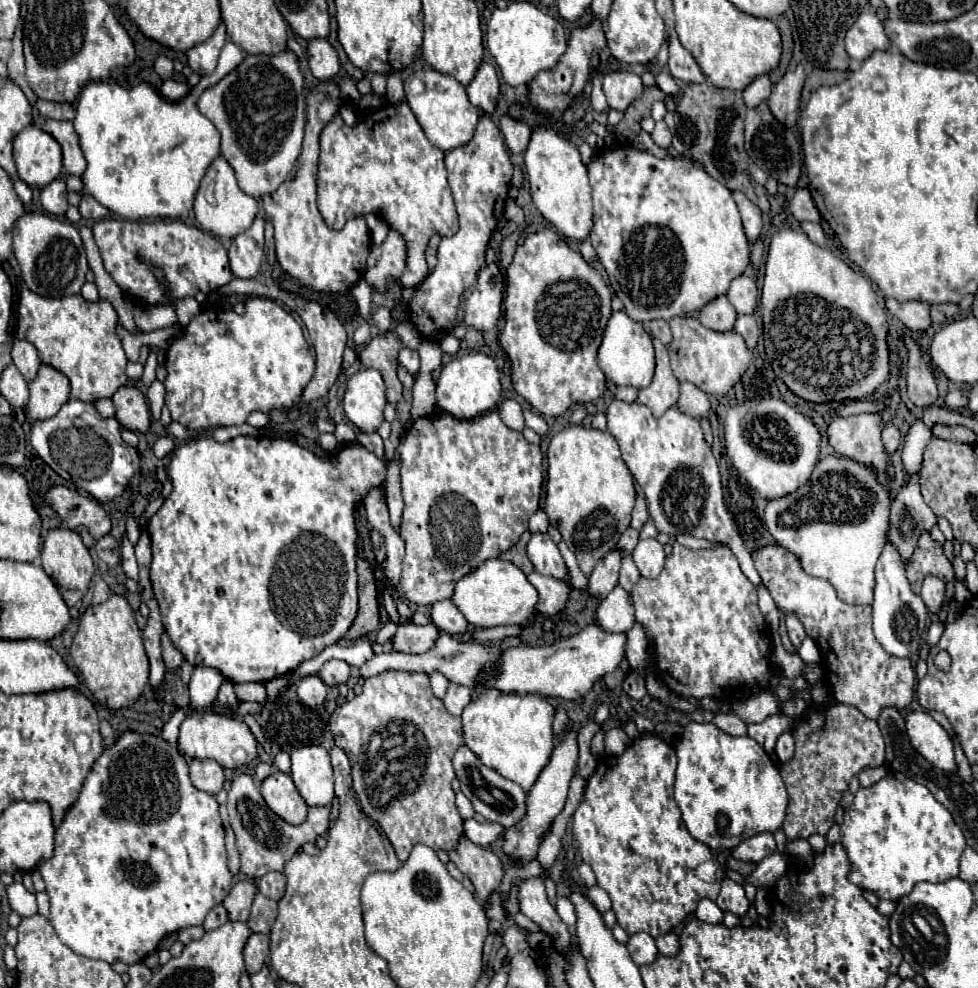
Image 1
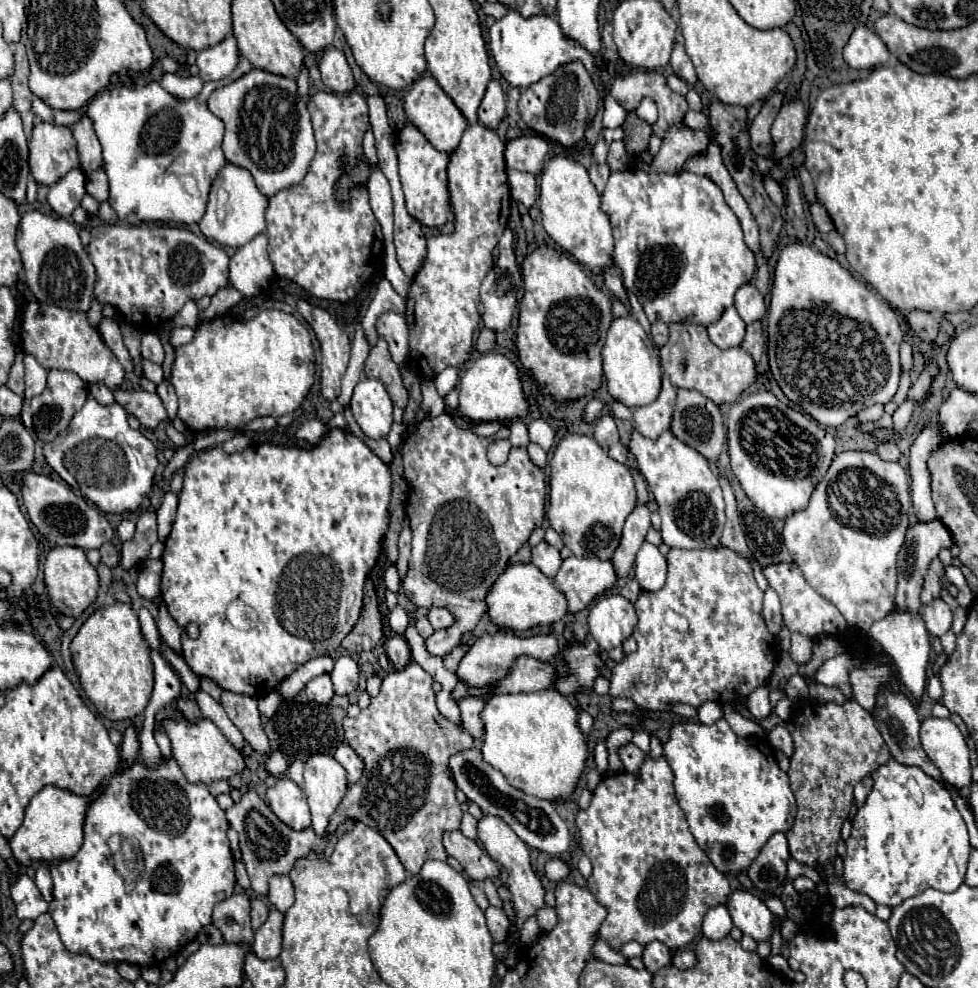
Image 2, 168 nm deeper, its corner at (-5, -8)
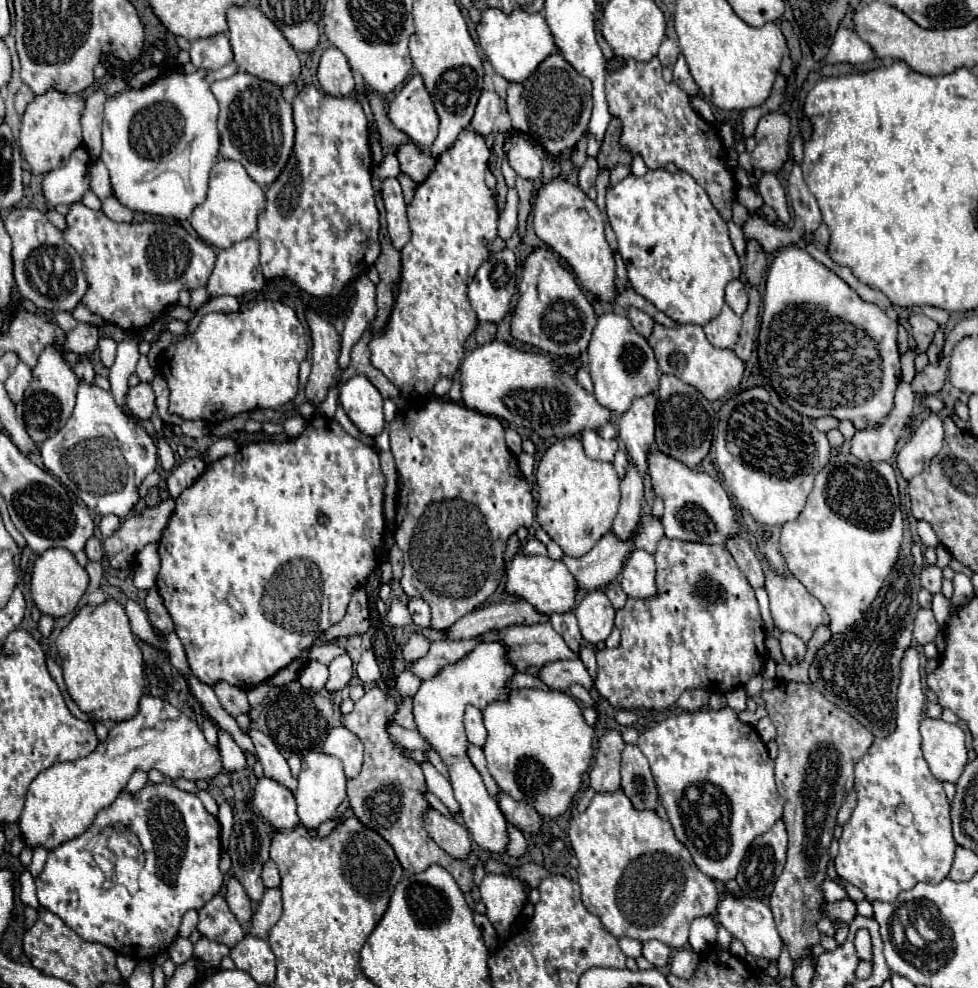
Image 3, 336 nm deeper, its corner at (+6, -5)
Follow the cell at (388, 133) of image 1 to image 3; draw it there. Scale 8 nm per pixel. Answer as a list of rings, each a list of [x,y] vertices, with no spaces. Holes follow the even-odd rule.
[[[408,140],[408,142],[398,146],[396,158],[400,162],[402,174],[412,178],[414,182],[426,180],[426,176],[434,170],[434,164],[436,164],[436,160],[432,160],[430,154],[422,152],[412,140]]]

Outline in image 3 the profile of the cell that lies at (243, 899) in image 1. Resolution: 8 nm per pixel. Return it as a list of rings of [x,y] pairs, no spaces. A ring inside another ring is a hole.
[[[216,894],[200,912],[198,912],[198,930],[202,936],[226,946],[234,946],[244,938],[244,930],[238,924],[236,916],[230,912],[226,898]]]

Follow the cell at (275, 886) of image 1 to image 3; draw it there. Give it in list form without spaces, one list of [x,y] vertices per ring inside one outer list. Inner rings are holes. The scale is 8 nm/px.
[[[268,860],[264,864],[264,872],[262,872],[262,882],[266,888],[280,888],[280,874],[278,874],[278,868],[272,860]]]

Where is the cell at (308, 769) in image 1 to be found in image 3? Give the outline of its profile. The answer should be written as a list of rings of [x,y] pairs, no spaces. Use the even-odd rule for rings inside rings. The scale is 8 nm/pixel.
[[[310,752],[302,760],[302,768],[300,768],[300,774],[298,774],[298,788],[296,788],[294,796],[296,796],[296,802],[298,802],[300,824],[306,830],[318,828],[322,822],[330,820],[334,810],[346,798],[346,776],[344,776],[344,770],[342,770],[342,762],[334,756],[324,754],[324,752]]]

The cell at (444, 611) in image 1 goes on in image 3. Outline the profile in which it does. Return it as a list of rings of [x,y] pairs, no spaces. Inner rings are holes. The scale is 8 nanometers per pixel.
[[[412,598],[408,604],[408,610],[410,610],[416,626],[420,626],[420,628],[430,626],[430,606],[422,598]]]

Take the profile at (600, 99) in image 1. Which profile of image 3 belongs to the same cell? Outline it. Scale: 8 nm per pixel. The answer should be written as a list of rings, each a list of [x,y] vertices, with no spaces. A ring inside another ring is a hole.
[[[488,8],[482,12],[482,20],[476,26],[476,34],[488,62],[508,82],[524,82],[542,60],[558,52],[546,18],[540,12],[528,14],[524,10],[516,10],[512,14],[504,14],[498,8]]]

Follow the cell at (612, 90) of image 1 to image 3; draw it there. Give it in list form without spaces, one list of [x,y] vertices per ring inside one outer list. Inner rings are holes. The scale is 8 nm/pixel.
[[[652,58],[650,62],[638,62],[628,60],[624,68],[607,75],[605,83],[606,100],[610,106],[612,116],[622,120],[622,136],[620,144],[628,148],[632,154],[640,154],[648,168],[666,168],[666,164],[674,162],[678,170],[686,170],[710,196],[712,204],[718,208],[722,218],[730,218],[732,214],[732,190],[734,190],[734,178],[726,168],[726,150],[718,138],[718,130],[704,122],[690,106],[688,94],[674,82],[664,82],[662,78],[662,64],[658,58]]]

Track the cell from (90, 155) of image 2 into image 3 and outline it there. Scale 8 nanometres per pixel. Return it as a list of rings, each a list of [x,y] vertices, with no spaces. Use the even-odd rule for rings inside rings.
[[[114,78],[112,82],[104,84],[100,90],[96,90],[88,100],[80,116],[82,124],[82,146],[88,150],[92,160],[98,160],[102,150],[102,108],[108,96],[128,88],[128,84],[120,78]]]

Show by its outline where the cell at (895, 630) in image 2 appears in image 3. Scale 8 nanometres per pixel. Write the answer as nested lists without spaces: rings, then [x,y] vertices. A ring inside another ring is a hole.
[[[910,646],[904,652],[902,668],[900,668],[900,686],[898,686],[898,706],[896,706],[896,732],[888,738],[876,738],[862,760],[856,764],[856,792],[858,804],[844,824],[844,832],[840,836],[840,852],[836,856],[836,872],[840,878],[858,886],[868,902],[882,900],[892,902],[902,890],[910,890],[916,882],[932,882],[938,884],[948,878],[948,872],[954,862],[956,840],[952,836],[950,824],[950,804],[944,794],[942,782],[936,780],[922,756],[920,750],[920,732],[918,724],[924,712],[924,692],[920,678],[920,662],[918,652]]]

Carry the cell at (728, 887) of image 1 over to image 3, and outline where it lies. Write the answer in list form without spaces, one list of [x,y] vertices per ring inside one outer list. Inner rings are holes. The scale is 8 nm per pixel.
[[[726,894],[724,900],[718,904],[718,922],[734,938],[738,938],[752,956],[768,958],[768,960],[776,960],[780,956],[782,938],[778,936],[778,930],[776,930],[770,906],[766,906],[764,902],[754,900],[754,898],[738,898],[734,894]]]

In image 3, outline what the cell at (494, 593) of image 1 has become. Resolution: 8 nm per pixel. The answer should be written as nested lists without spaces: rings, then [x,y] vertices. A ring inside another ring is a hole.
[[[516,554],[506,568],[506,582],[504,592],[508,596],[526,600],[530,606],[538,608],[542,614],[556,614],[556,612],[570,612],[576,602],[576,580],[566,570],[560,560],[552,560],[548,556],[524,556]]]

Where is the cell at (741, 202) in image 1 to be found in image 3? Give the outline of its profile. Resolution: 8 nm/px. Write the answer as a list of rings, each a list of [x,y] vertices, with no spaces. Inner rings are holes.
[[[728,220],[728,228],[730,228],[730,238],[736,248],[736,254],[742,258],[746,254],[746,238],[744,238],[742,226],[738,226],[734,220]]]

